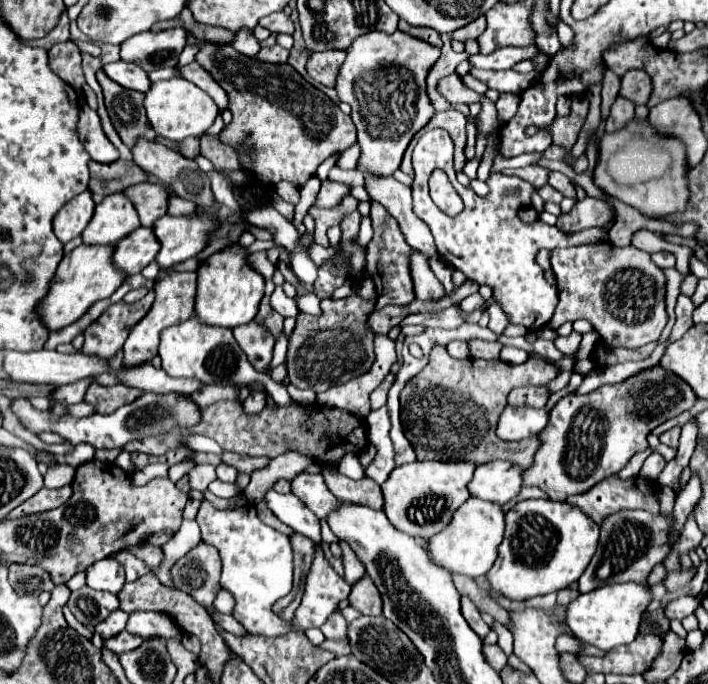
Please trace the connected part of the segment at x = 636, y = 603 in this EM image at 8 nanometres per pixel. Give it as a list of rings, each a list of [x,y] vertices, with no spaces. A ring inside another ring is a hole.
[[[606,583],[590,593],[578,595],[566,607],[566,625],[572,635],[582,643],[594,645],[600,651],[610,651],[620,645],[628,645],[638,635],[642,611],[650,603],[650,589],[638,583]]]

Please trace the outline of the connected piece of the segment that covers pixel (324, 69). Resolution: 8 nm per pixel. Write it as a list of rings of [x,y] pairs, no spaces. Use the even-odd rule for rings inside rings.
[[[346,51],[310,53],[308,63],[306,63],[306,71],[314,81],[318,81],[326,87],[334,87],[334,79],[338,75],[338,69],[340,69],[344,57],[346,57]]]

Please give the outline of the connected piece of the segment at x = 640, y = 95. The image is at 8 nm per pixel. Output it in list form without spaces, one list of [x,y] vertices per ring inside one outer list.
[[[628,71],[622,77],[622,87],[620,87],[620,97],[630,99],[632,103],[640,105],[646,103],[652,93],[652,83],[646,71]]]

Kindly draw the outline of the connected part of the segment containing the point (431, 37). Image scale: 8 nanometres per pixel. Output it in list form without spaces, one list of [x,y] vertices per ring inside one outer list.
[[[400,21],[398,29],[400,29],[400,31],[404,31],[404,33],[408,33],[408,35],[412,35],[412,37],[418,37],[418,39],[422,39],[422,41],[430,43],[430,45],[436,45],[436,47],[440,47],[440,45],[442,45],[442,39],[440,39],[440,35],[438,35],[434,29],[412,27],[412,25],[408,25],[406,21]]]

